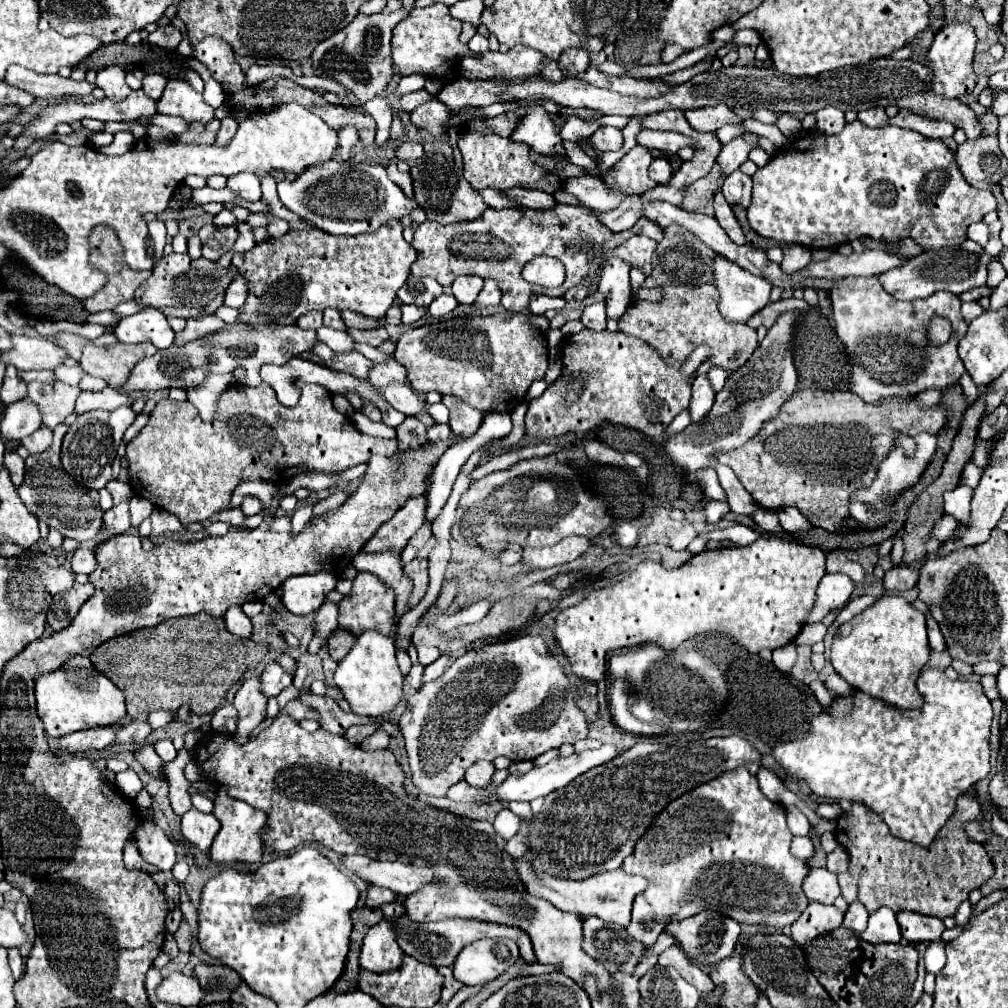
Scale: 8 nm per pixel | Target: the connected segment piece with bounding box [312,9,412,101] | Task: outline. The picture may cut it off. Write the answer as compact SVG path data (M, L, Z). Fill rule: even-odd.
M382 9L382 13L374 13L374 15L358 13L350 25L346 25L342 31L334 33L330 39L322 41L314 49L312 67L316 69L316 75L342 83L360 101L370 101L372 97L380 95L386 83L394 75L392 45L390 45L392 29L402 17L408 15L408 11L412 9L400 9L400 11Z

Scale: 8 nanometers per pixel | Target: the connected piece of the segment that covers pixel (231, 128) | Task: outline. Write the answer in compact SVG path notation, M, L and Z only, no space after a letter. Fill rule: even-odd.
M226 117L226 119L222 119L222 127L220 127L220 131L218 131L218 137L216 137L216 145L226 145L232 137L234 137L234 133L236 133L236 121L232 119L232 117Z

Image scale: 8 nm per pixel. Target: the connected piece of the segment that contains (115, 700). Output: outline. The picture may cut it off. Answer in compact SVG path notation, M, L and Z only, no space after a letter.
M74 655L60 669L36 677L34 693L36 693L38 715L44 721L46 735L50 737L64 737L68 733L90 727L118 725L126 717L122 691L102 673L98 673L90 663L90 659L82 655Z

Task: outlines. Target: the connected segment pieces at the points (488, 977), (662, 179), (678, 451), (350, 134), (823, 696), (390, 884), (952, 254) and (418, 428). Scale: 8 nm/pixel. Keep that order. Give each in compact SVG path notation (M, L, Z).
M482 939L466 945L456 961L454 961L454 977L462 985L484 985L500 977L506 969L510 969L518 961L518 945L512 939Z
M662 157L652 161L652 165L650 165L648 173L650 173L650 179L654 179L656 183L668 183L668 181L672 179L672 169L670 169L670 163L668 163L666 159L662 159Z
M798 311L782 313L764 337L764 341L752 353L752 357L726 379L722 391L716 393L714 405L708 411L708 415L698 423L690 423L684 431L670 435L662 449L674 465L678 465L684 471L700 469L704 465L712 465L718 469L718 465L710 459L712 453L742 447L750 437L758 433L764 421L776 417L780 405L796 389L798 373L794 361L790 359L790 333L794 331L792 325L798 315Z
M346 125L340 133L338 133L339 157L342 161L350 159L350 151L358 141L358 129L354 125Z
M819 680L813 681L810 683L809 687L822 706L826 706L831 703L832 697L830 696L823 682Z
M346 855L342 857L344 865L356 871L370 885L380 885L396 891L398 895L410 895L424 885L436 883L434 869L424 865L408 865L400 861L374 861L364 855Z
M964 241L958 247L946 247L938 251L924 251L918 257L908 259L902 267L892 269L888 273L878 275L884 289L898 299L904 301L916 301L916 299L926 299L936 291L950 291L954 295L960 295L964 291L970 291L974 287L986 285L986 275L988 275L988 263L994 257L990 257L982 245L974 241Z
M408 417L398 429L396 429L396 439L398 439L398 449L396 449L396 463L394 469L402 469L402 455L412 451L412 449L420 449L424 447L428 441L426 437L426 427L424 423L420 423L416 417Z

